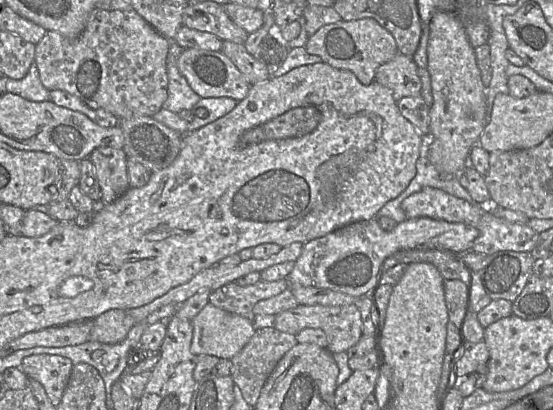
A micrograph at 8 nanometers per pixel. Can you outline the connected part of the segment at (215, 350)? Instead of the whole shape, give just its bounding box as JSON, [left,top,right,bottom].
[191,303,256,360]

